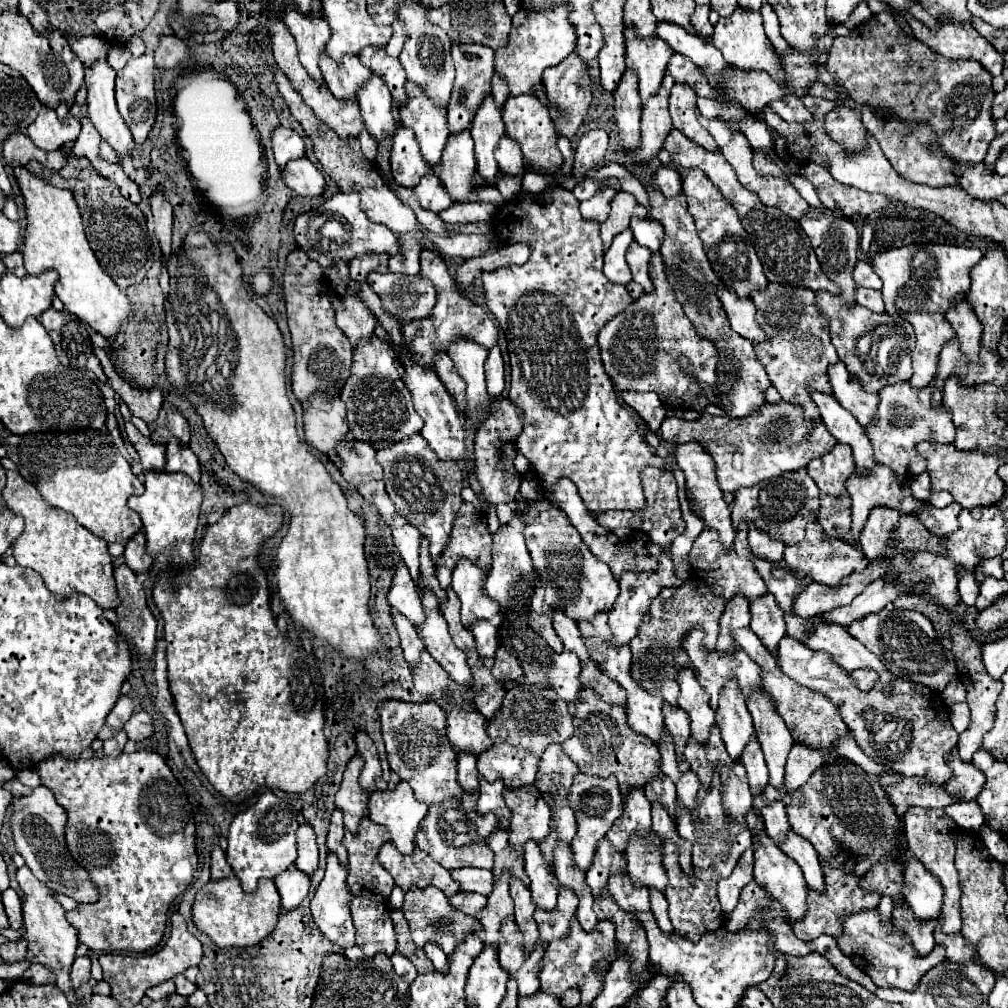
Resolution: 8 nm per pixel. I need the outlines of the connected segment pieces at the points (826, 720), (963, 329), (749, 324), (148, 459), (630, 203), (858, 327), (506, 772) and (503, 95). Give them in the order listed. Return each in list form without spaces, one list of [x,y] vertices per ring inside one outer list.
[[[738,629],[732,635],[734,635],[736,643],[742,647],[742,651],[746,651],[748,657],[752,657],[752,661],[756,661],[760,665],[762,679],[764,679],[764,691],[774,701],[776,713],[784,719],[784,723],[786,723],[788,731],[792,733],[794,741],[800,743],[800,745],[806,745],[810,749],[824,749],[824,751],[828,751],[828,761],[836,759],[838,755],[832,751],[834,749],[834,741],[844,737],[844,735],[850,735],[848,727],[844,725],[844,721],[840,717],[838,707],[832,701],[828,701],[824,695],[808,689],[804,685],[798,685],[786,673],[782,673],[778,663],[776,663],[776,659],[768,653],[768,649],[760,643],[760,639],[750,629]]]
[[[960,301],[946,313],[946,319],[956,331],[956,339],[960,343],[960,351],[966,357],[968,363],[978,361],[978,349],[980,349],[980,335],[982,335],[982,325],[978,317],[972,313],[970,305],[966,301]]]
[[[722,287],[718,291],[718,297],[728,313],[728,319],[730,319],[730,325],[732,329],[746,337],[750,343],[762,343],[764,341],[764,331],[760,329],[760,325],[756,323],[756,309],[754,309],[754,303],[752,299],[738,299],[734,293],[730,293],[726,287]]]
[[[126,423],[126,433],[128,433],[130,443],[134,445],[134,449],[140,455],[140,465],[142,465],[142,475],[140,477],[144,477],[146,471],[164,471],[166,447],[164,445],[154,445],[150,439],[142,437],[140,431],[132,423]]]
[[[618,191],[616,193],[616,197],[612,199],[610,217],[600,225],[600,237],[604,241],[604,251],[608,251],[608,245],[612,243],[612,239],[618,233],[622,233],[624,229],[628,229],[630,219],[634,215],[634,207],[636,207],[634,195],[626,193],[626,191]]]
[[[820,291],[816,293],[816,307],[828,319],[832,345],[840,361],[862,383],[868,393],[878,393],[886,385],[896,385],[912,377],[910,353],[914,351],[914,329],[906,319],[894,319],[888,313],[872,313],[866,307],[848,307],[838,295]]]
[[[514,685],[506,691],[502,707],[488,725],[492,747],[478,757],[480,777],[484,777],[486,781],[502,779],[506,789],[534,785],[536,769],[544,749],[550,743],[566,741],[572,733],[574,725],[572,715],[568,713],[568,705],[560,701],[560,697],[552,689],[544,689],[542,685]]]
[[[494,75],[494,79],[492,79],[492,97],[500,107],[508,99],[508,87],[506,87],[504,79],[500,79],[500,75]]]

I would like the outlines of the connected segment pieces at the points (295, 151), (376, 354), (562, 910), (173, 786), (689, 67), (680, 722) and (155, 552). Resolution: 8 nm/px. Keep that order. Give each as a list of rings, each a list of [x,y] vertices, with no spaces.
[[[278,127],[272,133],[272,147],[274,147],[274,157],[280,167],[284,167],[290,159],[300,159],[306,155],[304,141],[302,137],[288,127]]]
[[[378,337],[360,341],[354,349],[352,375],[340,393],[352,435],[358,441],[368,441],[374,449],[386,449],[406,435],[420,433],[424,427],[422,417],[412,407],[412,395],[396,367],[396,355],[388,347],[390,345],[378,341]]]
[[[562,887],[560,895],[558,895],[558,905],[554,911],[542,911],[542,909],[534,911],[534,919],[540,929],[542,943],[548,945],[554,939],[568,937],[570,921],[576,915],[576,905],[578,905],[578,897],[570,889]]]
[[[154,751],[120,753],[118,757],[92,757],[68,761],[50,757],[36,767],[42,785],[46,785],[58,805],[66,809],[66,845],[80,867],[88,869],[92,883],[98,889],[98,901],[80,903],[66,913],[66,919],[78,931],[78,941],[92,951],[134,951],[154,949],[166,929],[166,911],[174,899],[184,893],[194,877],[196,847],[194,847],[194,817],[190,803],[178,781]]]
[[[674,53],[672,59],[668,61],[668,73],[674,77],[676,83],[690,85],[700,97],[712,97],[712,99],[716,97],[716,91],[710,87],[708,79],[700,73],[700,69],[696,69],[696,65],[686,57],[682,57],[680,53]]]
[[[664,705],[664,707],[662,707],[662,713],[664,713],[666,729],[668,729],[668,733],[672,735],[674,745],[676,745],[676,757],[678,757],[678,761],[684,761],[682,751],[684,751],[688,739],[690,739],[688,713],[684,713],[682,709],[672,709],[670,705]]]
[[[146,473],[144,487],[144,495],[128,499],[128,507],[136,511],[142,519],[146,535],[146,553],[156,559],[160,553],[176,549],[182,565],[192,563],[192,539],[198,525],[202,501],[200,485],[196,485],[184,473]]]

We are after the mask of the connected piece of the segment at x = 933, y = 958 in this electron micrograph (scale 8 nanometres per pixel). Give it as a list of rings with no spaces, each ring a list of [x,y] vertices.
[[[864,911],[856,915],[842,917],[844,925],[844,937],[838,941],[838,947],[842,949],[844,955],[852,959],[852,963],[862,969],[878,987],[898,987],[904,991],[912,991],[918,987],[920,979],[938,965],[940,961],[946,959],[944,947],[936,945],[930,955],[918,957],[914,949],[908,949],[908,941],[900,937],[898,933],[892,931],[892,927],[882,925],[878,911]]]

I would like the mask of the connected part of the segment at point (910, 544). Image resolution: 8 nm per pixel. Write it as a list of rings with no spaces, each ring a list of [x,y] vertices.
[[[902,515],[896,525],[896,537],[894,537],[896,549],[924,549],[932,553],[940,553],[942,549],[942,537],[932,535],[926,531],[926,527],[912,515]]]

